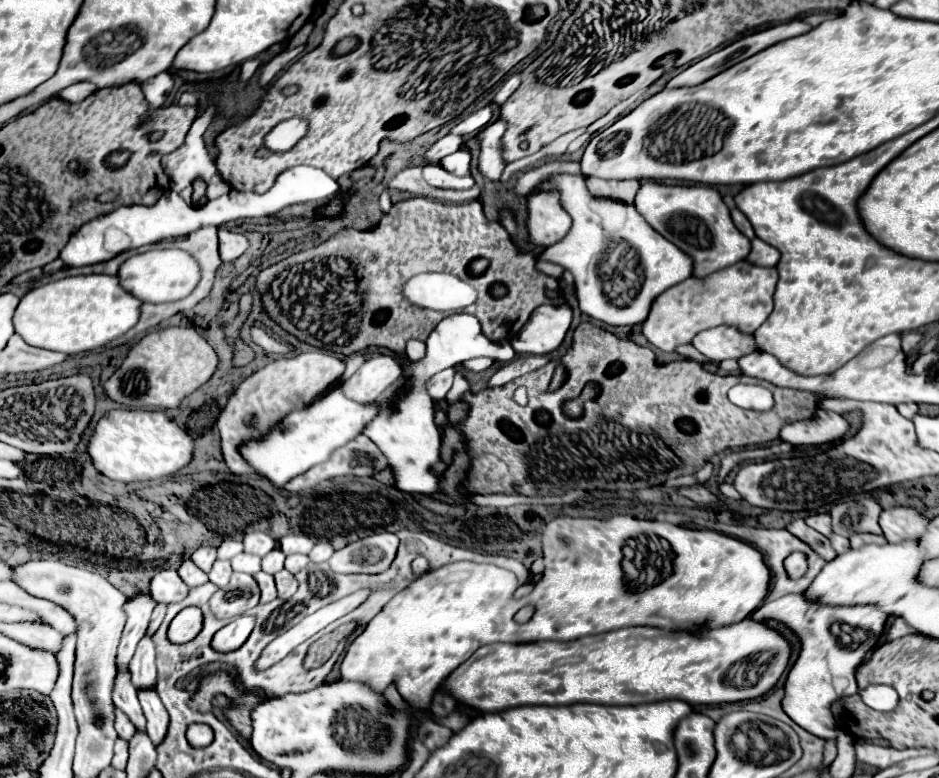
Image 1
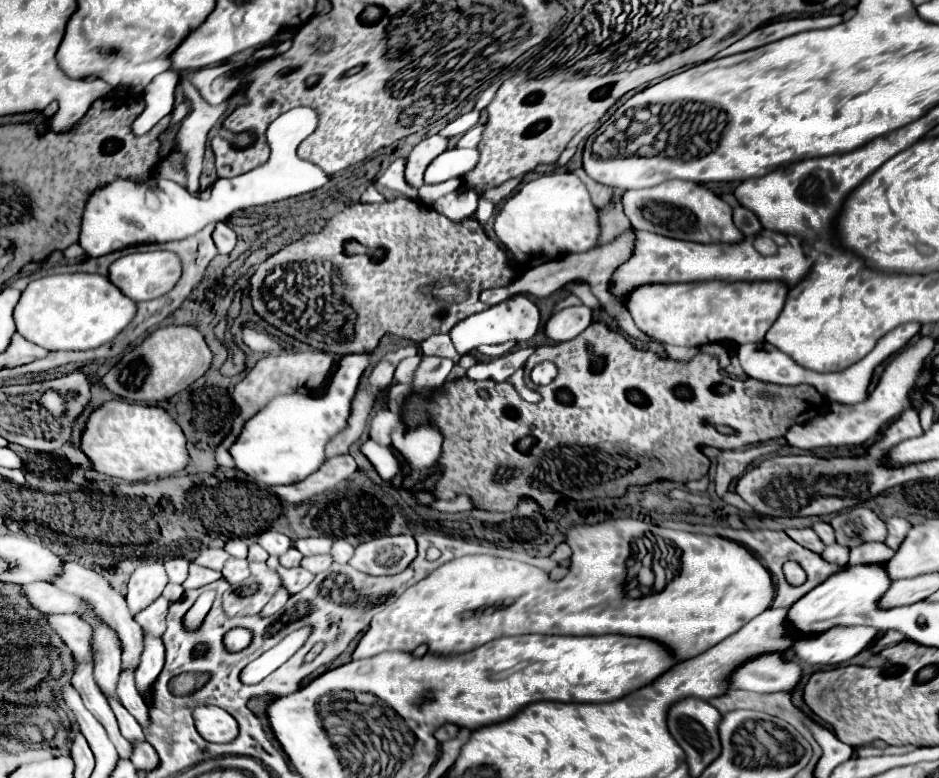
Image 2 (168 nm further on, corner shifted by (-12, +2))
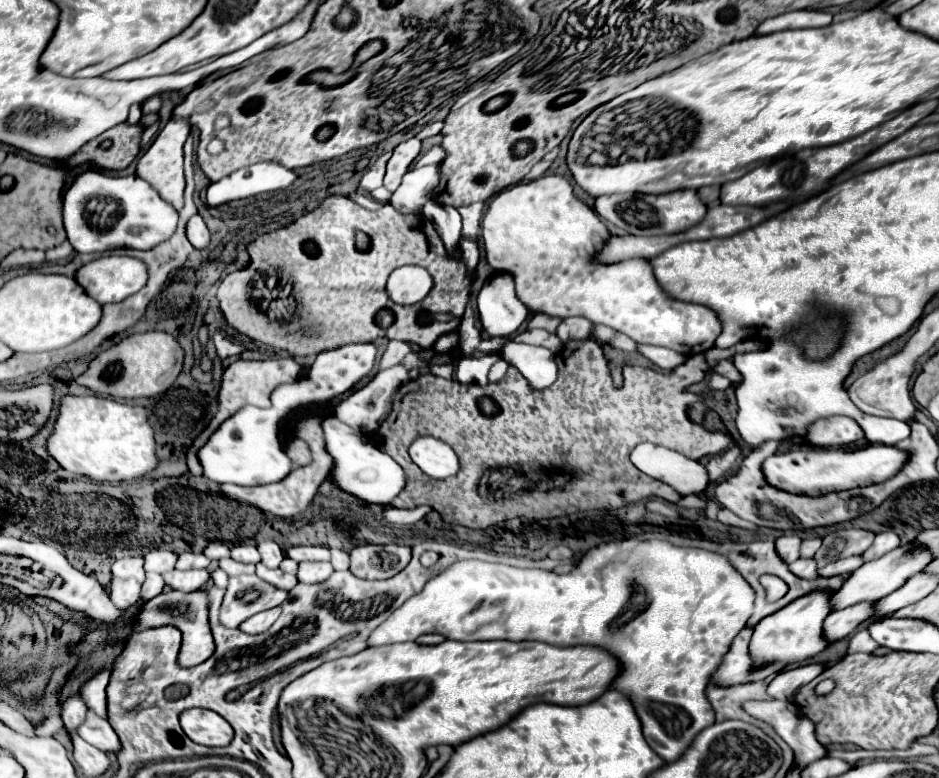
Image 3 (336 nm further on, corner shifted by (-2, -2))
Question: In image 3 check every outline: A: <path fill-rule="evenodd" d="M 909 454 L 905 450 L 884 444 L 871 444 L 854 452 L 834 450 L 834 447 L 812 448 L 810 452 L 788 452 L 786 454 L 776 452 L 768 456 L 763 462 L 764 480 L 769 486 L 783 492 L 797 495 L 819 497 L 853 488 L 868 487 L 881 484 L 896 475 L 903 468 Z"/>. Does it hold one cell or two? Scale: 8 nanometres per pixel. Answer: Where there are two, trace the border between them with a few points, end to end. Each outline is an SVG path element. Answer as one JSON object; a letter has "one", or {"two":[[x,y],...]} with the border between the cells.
{"A":"one"}

